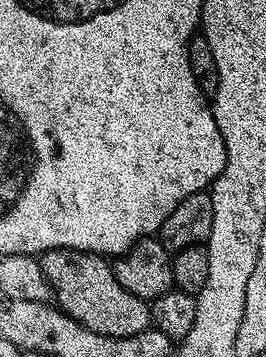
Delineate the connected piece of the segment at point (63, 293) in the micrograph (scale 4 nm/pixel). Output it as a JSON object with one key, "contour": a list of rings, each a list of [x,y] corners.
{"contour":[[[58,247],[43,252],[38,262],[59,310],[85,325],[85,329],[105,333],[105,337],[133,337],[152,326],[148,300],[126,291],[121,281],[117,281],[114,266],[104,256]]]}

